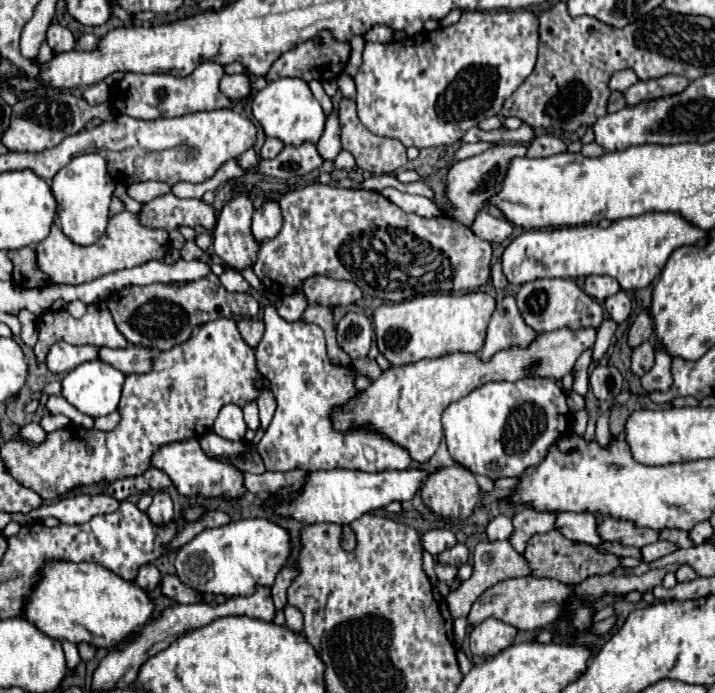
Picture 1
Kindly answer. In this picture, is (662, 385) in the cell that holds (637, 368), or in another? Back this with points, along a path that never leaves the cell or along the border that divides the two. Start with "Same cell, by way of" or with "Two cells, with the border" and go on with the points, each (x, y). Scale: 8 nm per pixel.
Two cells, with the border (641, 378), (655, 365), (655, 345), (653, 344), (653, 342)

